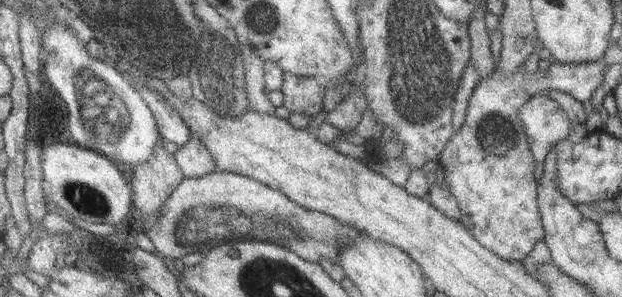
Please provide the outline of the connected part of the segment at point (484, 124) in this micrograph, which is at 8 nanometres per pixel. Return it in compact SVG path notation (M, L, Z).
M600 61L563 64L553 62L546 72L536 71L529 74L519 70L510 75L499 71L479 80L468 100L463 126L447 141L437 160L445 171L445 184L458 202L461 210L460 221L465 229L487 250L505 260L523 261L529 256L537 242L545 237L543 221L538 204L539 184L535 180L536 161L530 149L524 122L520 119L520 108L535 95L545 93L551 88L570 94L583 102L591 100L593 93L604 81L604 65Z

